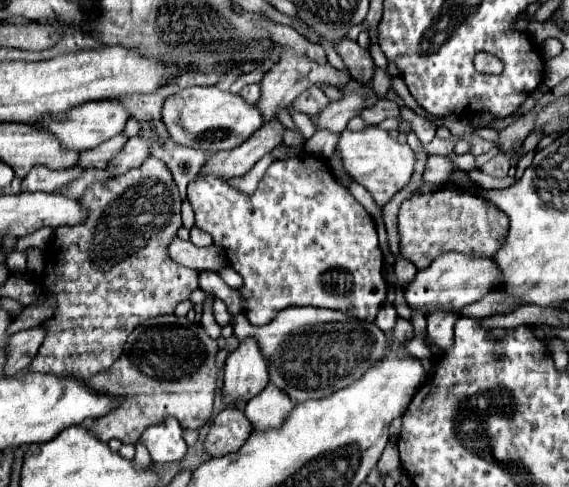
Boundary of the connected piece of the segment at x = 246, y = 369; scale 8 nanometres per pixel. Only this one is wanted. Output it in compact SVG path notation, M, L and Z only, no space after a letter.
M247 337L227 357L223 367L223 395L229 405L235 399L251 399L269 381L267 359L255 337Z

